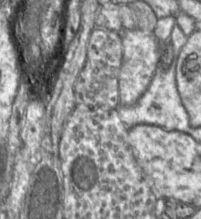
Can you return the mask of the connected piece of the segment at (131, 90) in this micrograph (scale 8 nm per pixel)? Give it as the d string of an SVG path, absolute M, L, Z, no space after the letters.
M136 28L121 33L123 59L119 73L120 105L134 105L147 90L160 60L153 33Z

